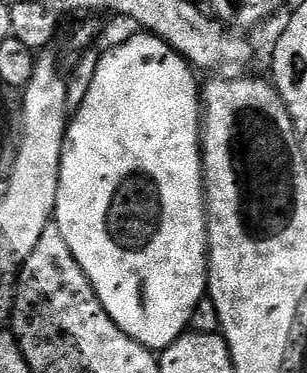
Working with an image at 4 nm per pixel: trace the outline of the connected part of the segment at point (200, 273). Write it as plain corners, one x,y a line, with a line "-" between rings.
150,34
131,36
124,44
116,46
112,52
103,52
99,65
89,85
89,94
85,102
70,117
67,125
67,137
63,139
61,170
57,182
57,202
53,223
61,230
61,238
69,246
73,258
89,278
105,314
133,342
150,348
159,354
169,347
179,336
188,331
191,319
195,316
195,307
204,303
207,291
207,205
203,195
203,153
201,151
201,84
195,81
196,73
190,64
173,51
161,38

